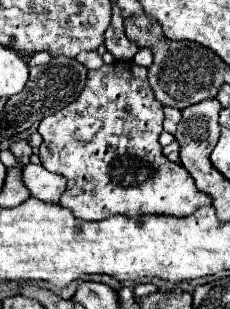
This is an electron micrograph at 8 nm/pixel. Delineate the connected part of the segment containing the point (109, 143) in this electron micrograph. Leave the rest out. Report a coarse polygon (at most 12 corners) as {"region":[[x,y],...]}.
{"region":[[147,68],[89,70],[39,124],[83,222],[211,206],[163,156]]}

